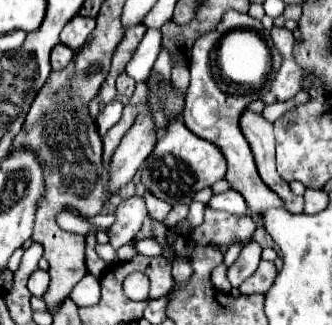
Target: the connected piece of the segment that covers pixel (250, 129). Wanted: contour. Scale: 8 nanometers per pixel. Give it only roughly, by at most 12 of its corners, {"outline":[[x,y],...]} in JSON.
{"outline":[[245,110],[241,118],[261,180],[293,214],[303,212],[275,168],[273,124]]}

